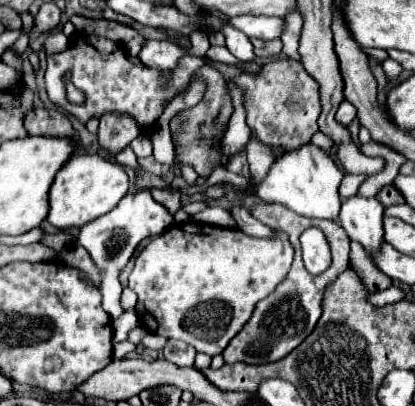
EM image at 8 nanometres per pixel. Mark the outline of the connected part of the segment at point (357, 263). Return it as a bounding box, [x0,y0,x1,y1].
[350,243,392,293]

